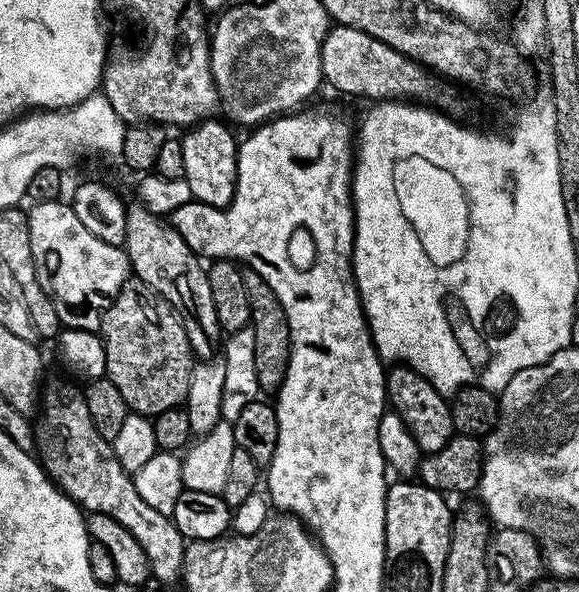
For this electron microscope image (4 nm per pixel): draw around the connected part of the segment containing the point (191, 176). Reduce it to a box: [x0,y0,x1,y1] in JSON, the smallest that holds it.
[180,119,238,208]

